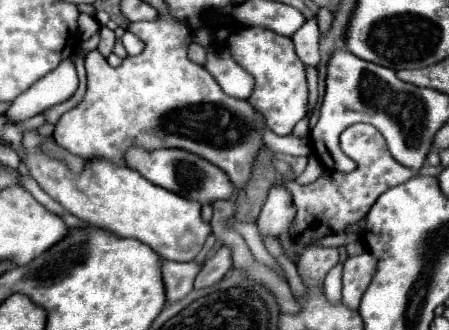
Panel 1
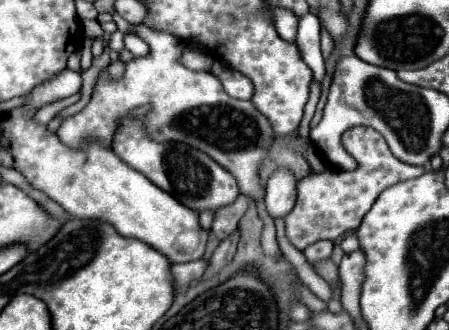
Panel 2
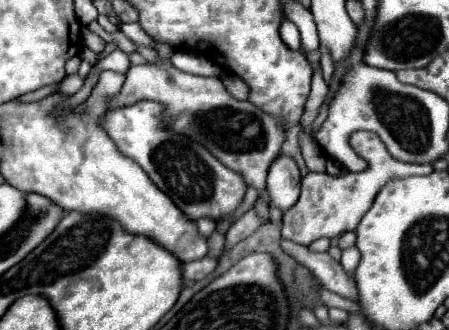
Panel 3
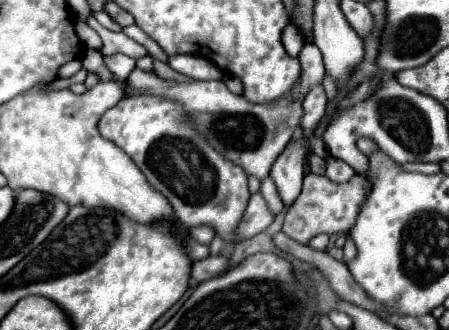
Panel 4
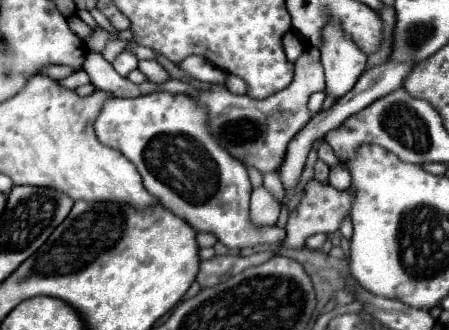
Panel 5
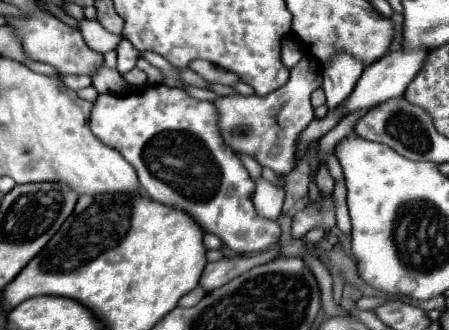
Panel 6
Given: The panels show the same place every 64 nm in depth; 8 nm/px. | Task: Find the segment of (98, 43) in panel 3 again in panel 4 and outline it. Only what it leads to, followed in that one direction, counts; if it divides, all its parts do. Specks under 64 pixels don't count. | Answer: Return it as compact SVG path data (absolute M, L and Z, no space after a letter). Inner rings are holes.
M84 20L74 22L74 28L76 28L78 38L86 44L86 48L94 48L94 50L100 50L100 48L102 48L102 40L100 40L100 36L98 36L98 34L96 34Z

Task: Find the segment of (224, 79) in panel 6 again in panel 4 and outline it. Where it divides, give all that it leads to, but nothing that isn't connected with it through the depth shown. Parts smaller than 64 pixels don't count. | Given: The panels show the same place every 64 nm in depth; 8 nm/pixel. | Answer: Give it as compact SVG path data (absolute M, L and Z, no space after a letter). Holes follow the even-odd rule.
M184 54L184 56L174 56L170 58L170 68L174 68L180 74L186 74L194 80L222 80L224 72L212 64L204 56L196 54Z

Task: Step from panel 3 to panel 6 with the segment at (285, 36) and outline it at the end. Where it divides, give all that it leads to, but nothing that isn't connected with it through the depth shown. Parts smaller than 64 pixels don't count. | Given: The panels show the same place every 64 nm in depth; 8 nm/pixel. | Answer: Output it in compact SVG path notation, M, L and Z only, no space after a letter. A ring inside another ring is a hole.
M288 36L282 40L282 62L286 68L296 66L302 60L302 56L304 56L304 50L294 36Z

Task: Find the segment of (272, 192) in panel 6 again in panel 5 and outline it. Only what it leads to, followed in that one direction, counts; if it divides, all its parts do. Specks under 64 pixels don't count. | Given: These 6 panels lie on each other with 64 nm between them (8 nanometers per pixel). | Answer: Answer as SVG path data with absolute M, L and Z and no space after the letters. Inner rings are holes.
M264 186L252 190L252 202L250 202L250 216L256 226L270 226L276 224L280 214L280 202L268 192Z

